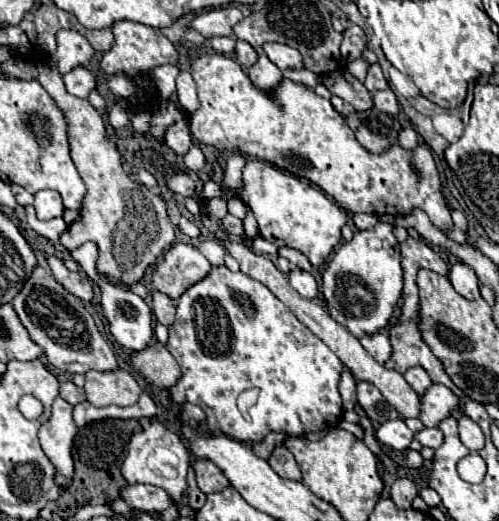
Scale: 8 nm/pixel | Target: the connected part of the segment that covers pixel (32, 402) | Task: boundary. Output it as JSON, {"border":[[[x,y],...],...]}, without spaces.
{"border":[[[32,395],[23,396],[19,401],[18,408],[26,418],[35,417],[33,415],[43,411],[42,404]]]}

